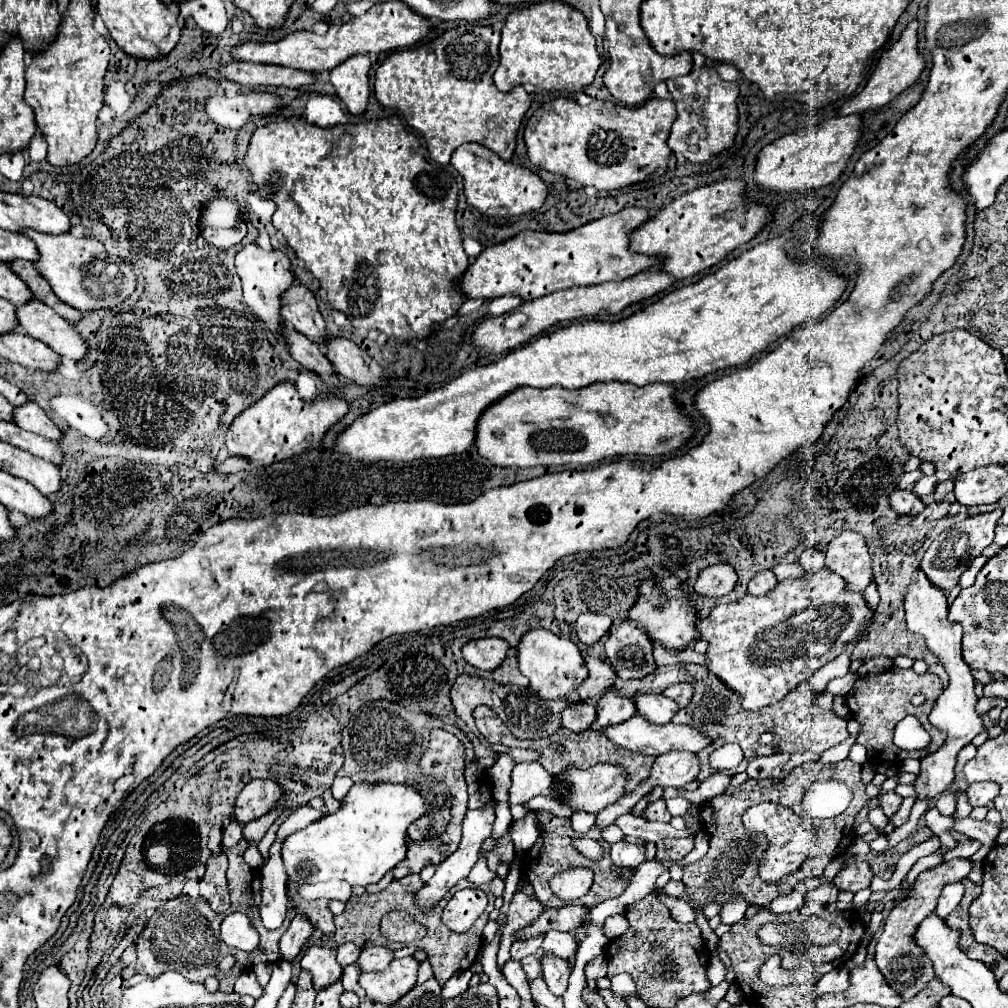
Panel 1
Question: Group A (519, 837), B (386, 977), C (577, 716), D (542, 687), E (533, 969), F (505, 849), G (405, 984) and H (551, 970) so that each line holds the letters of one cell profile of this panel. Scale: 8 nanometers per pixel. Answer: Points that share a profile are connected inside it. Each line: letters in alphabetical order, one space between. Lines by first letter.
A
B G
C
D
E
F
H

